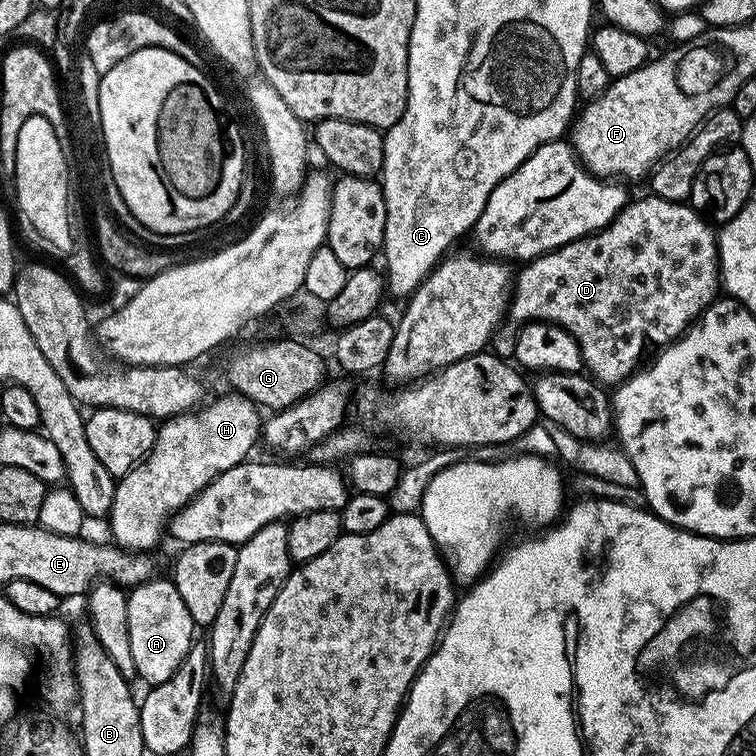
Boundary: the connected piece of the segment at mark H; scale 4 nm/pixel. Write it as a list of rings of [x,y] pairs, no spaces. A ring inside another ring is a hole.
[[[227,395],[213,404],[208,402],[191,412],[168,417],[157,427],[156,441],[144,461],[117,479],[110,521],[111,539],[119,547],[151,553],[175,512],[185,508],[218,474],[251,457],[252,447],[262,436],[261,409],[244,396]]]

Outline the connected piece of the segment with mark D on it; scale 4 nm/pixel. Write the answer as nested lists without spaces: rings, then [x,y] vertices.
[[[645,194],[641,200],[633,199],[629,202],[601,232],[591,236],[583,236],[566,246],[562,246],[558,250],[539,256],[536,260],[529,260],[521,268],[524,269],[521,272],[517,271],[514,276],[512,298],[506,313],[507,319],[509,321],[513,320],[516,326],[523,326],[529,322],[543,322],[556,324],[560,328],[566,329],[574,338],[574,342],[578,342],[587,371],[604,386],[609,386],[608,384],[619,386],[633,372],[637,371],[638,365],[641,363],[641,361],[639,362],[640,355],[648,348],[648,340],[652,344],[667,346],[672,341],[680,339],[695,324],[696,319],[718,299],[722,292],[720,245],[713,225],[687,203],[670,202],[666,198],[658,198],[651,194]]]

